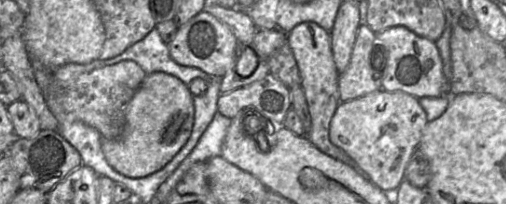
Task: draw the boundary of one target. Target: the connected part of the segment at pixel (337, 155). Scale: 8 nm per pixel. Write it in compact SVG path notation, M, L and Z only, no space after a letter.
M307 21L296 25L286 36L299 68L301 86L304 90L312 120L311 128L306 134L307 138L323 153L351 166L365 176L357 163L329 139L330 122L338 104L341 102L338 90L340 73L333 58L330 32L315 22Z

